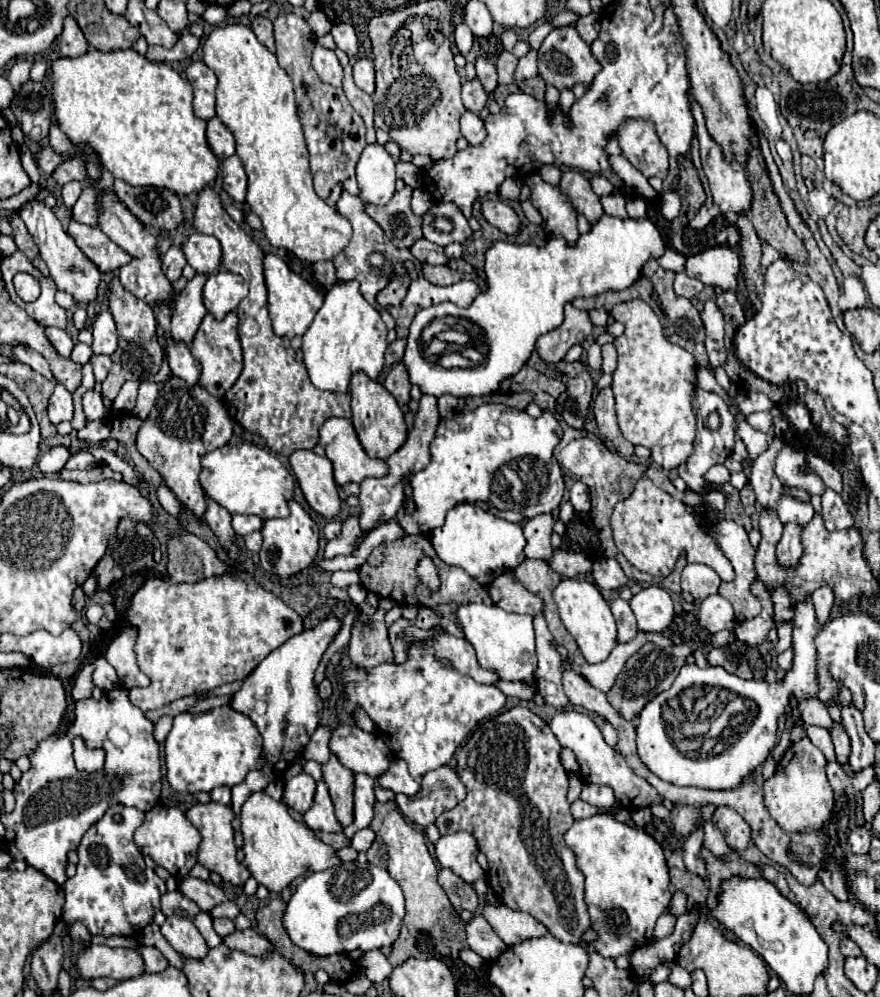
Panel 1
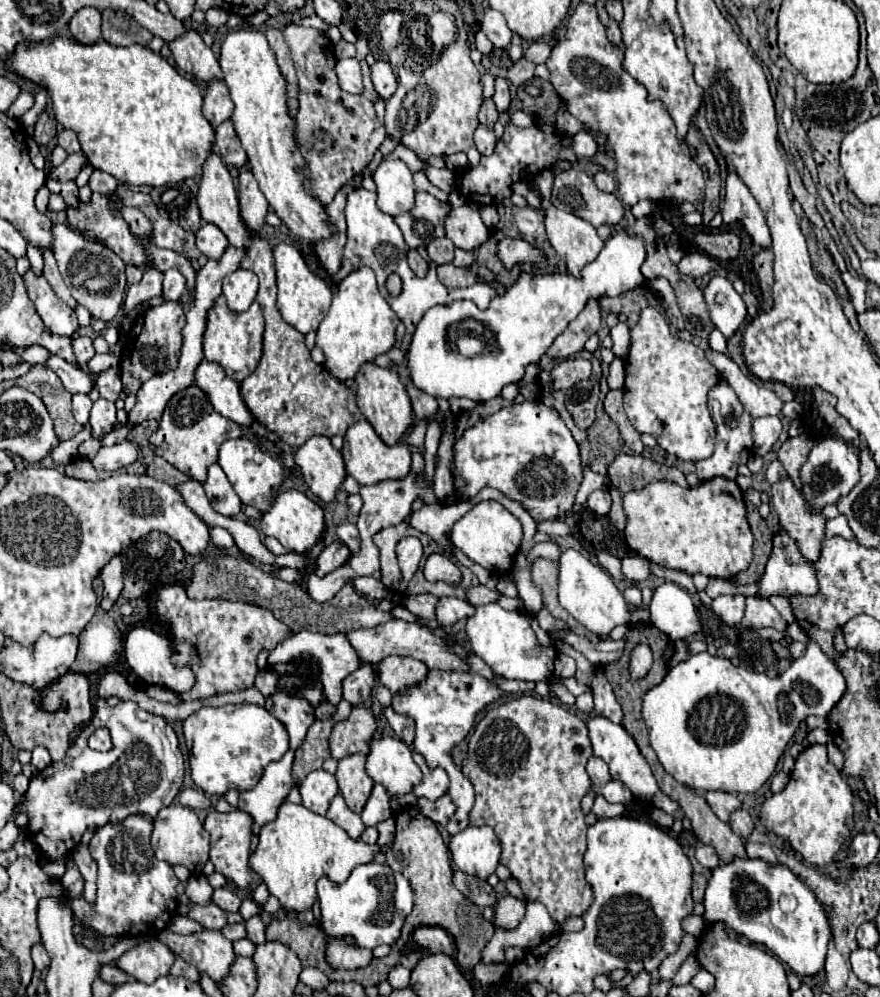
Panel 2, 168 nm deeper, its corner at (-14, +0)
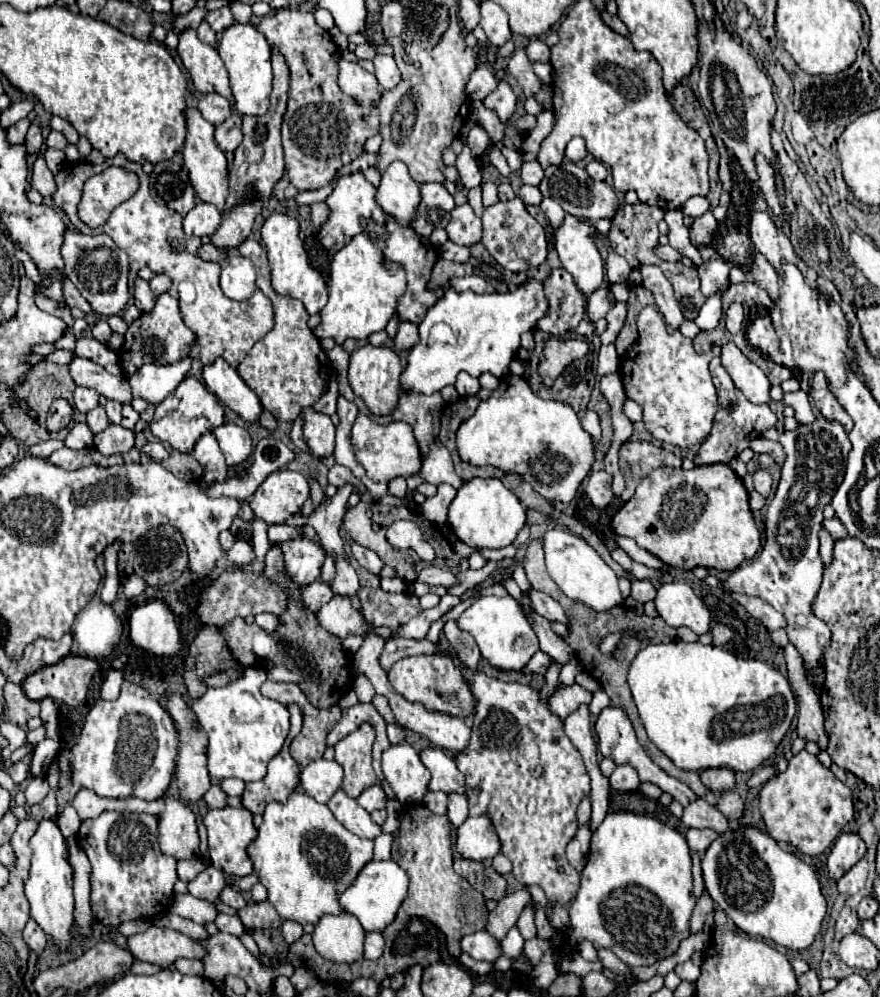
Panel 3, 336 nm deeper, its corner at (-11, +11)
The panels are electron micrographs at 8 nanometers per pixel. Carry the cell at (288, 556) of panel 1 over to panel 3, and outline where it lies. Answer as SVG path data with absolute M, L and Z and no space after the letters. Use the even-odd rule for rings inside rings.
M279 470L267 476L267 480L255 490L255 494L249 498L249 506L255 510L257 518L269 522L269 524L281 524L289 516L297 514L303 508L303 502L309 498L309 482L303 474L295 470Z

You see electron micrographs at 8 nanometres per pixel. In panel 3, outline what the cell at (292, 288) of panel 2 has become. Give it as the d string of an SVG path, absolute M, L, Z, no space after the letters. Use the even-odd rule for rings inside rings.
M283 212L271 214L261 228L261 242L267 252L275 292L283 294L283 296L299 298L305 304L305 310L309 314L319 314L321 308L327 304L327 284L325 284L323 276L315 268L309 266L309 258L303 248L303 240L299 238L299 222Z

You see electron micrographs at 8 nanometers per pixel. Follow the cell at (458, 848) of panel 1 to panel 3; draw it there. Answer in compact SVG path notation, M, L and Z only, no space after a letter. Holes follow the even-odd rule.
M469 816L457 828L455 846L469 860L485 860L499 854L499 838L487 816Z

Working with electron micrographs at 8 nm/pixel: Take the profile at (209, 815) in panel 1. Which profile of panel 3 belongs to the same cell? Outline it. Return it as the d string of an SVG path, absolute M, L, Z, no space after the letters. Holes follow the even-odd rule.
M225 806L221 810L209 810L203 818L209 836L209 850L211 850L211 864L227 874L233 876L247 876L253 872L253 862L247 854L247 846L255 840L257 828L253 826L253 814L245 808L231 808Z

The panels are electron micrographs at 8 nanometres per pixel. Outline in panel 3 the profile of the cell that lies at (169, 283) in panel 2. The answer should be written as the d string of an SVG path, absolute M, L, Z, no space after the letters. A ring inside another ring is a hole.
M157 274L157 276L149 282L149 286L151 286L151 292L153 292L155 296L159 296L159 294L163 294L163 292L167 292L167 290L171 288L171 280L169 280L169 276Z

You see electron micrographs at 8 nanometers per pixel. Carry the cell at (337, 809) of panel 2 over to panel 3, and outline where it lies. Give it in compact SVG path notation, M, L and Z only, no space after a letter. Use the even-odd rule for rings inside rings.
M339 790L327 804L331 808L331 812L335 814L335 818L353 834L373 840L381 834L381 826L377 826L369 812L365 808L361 808L353 798L349 798L343 790Z

